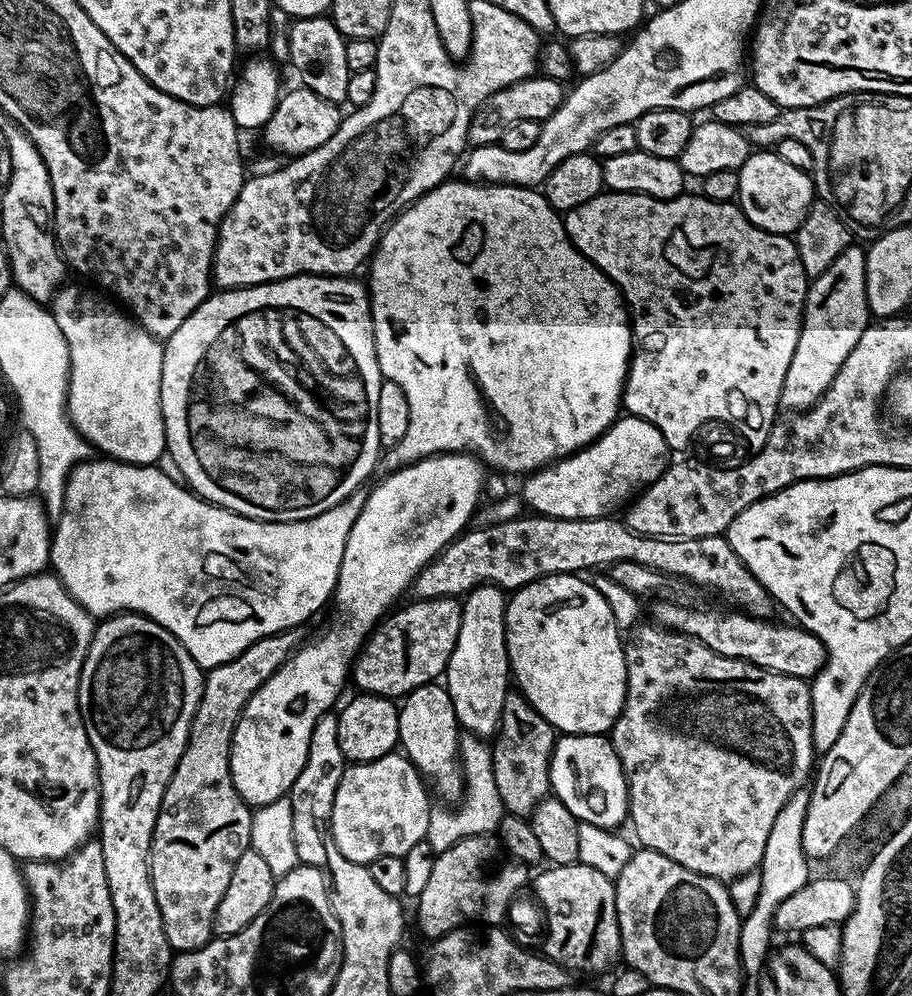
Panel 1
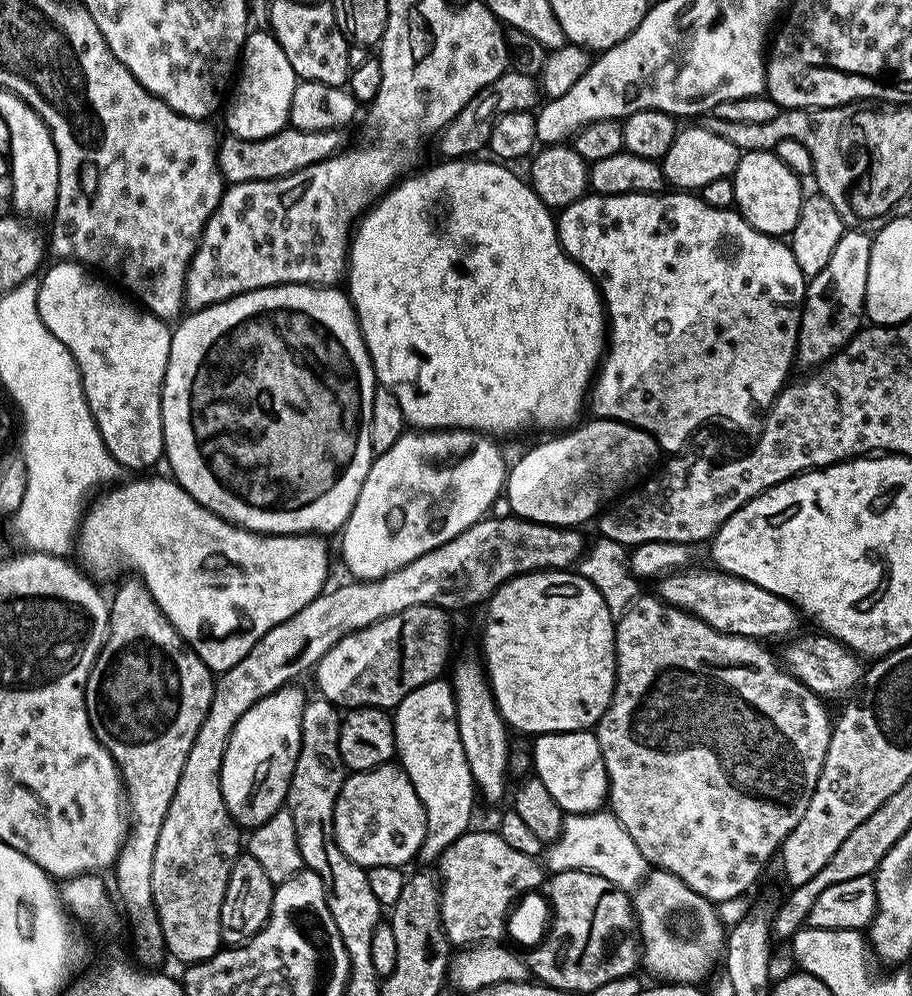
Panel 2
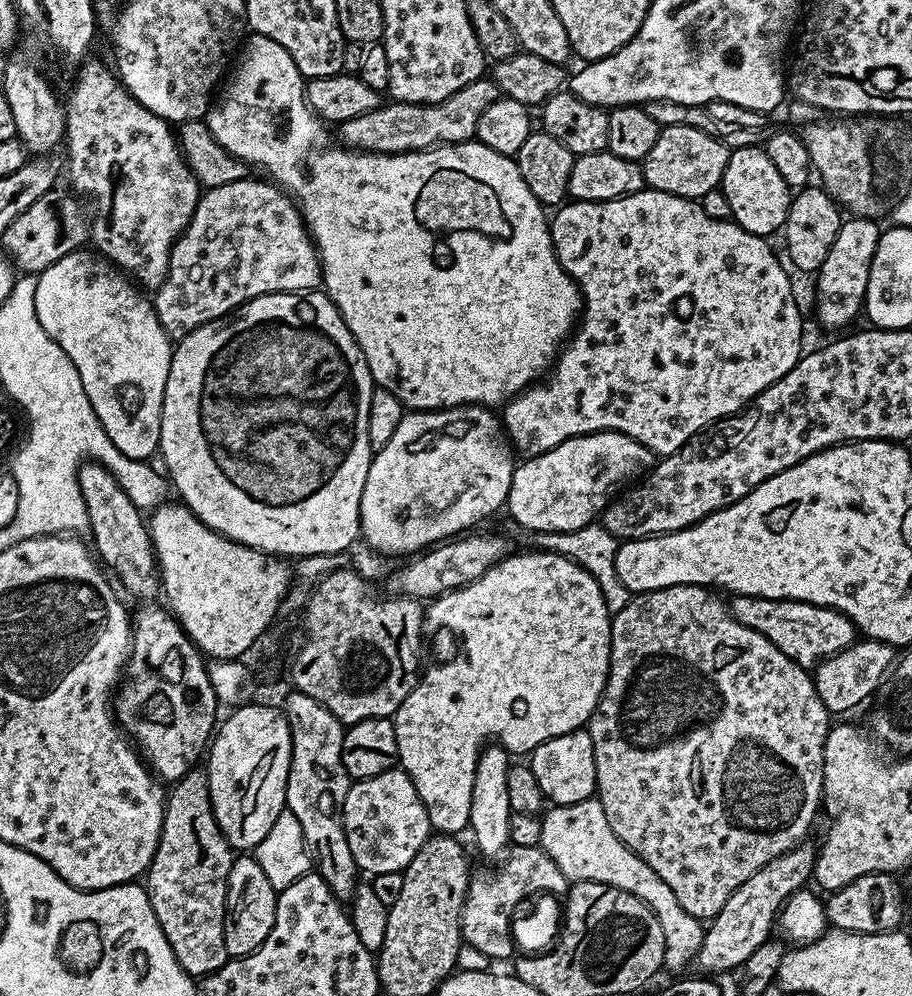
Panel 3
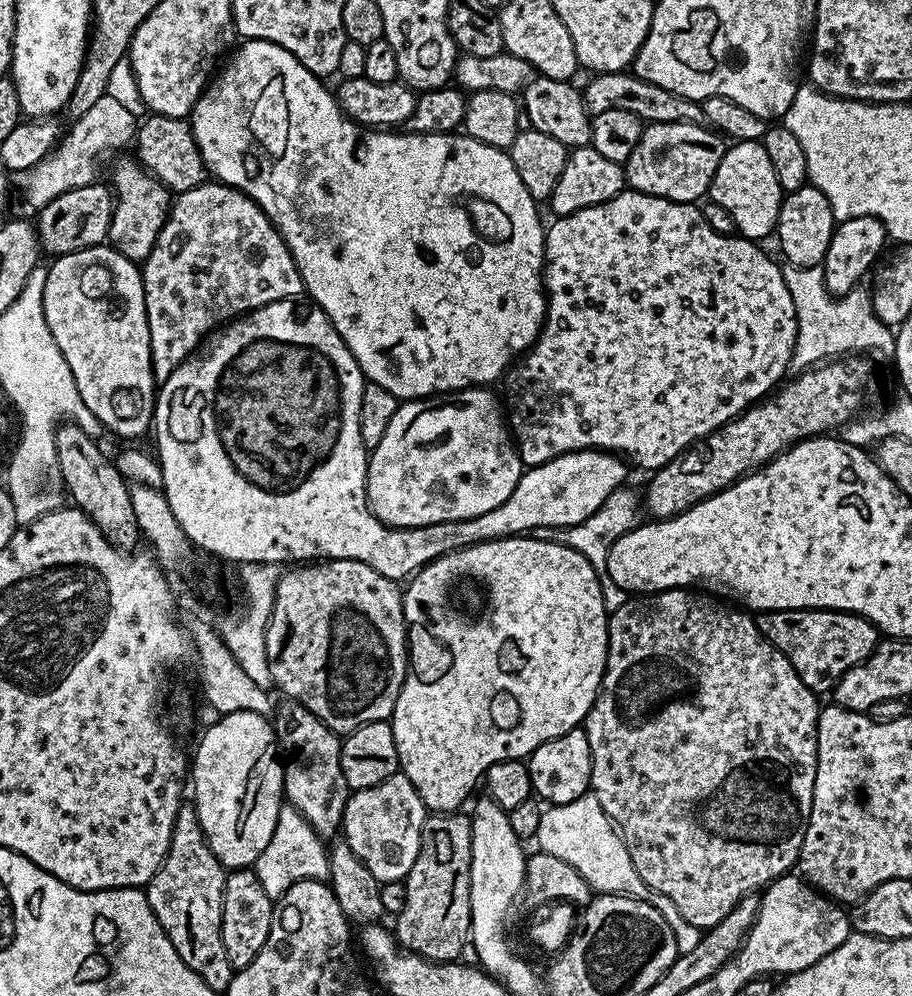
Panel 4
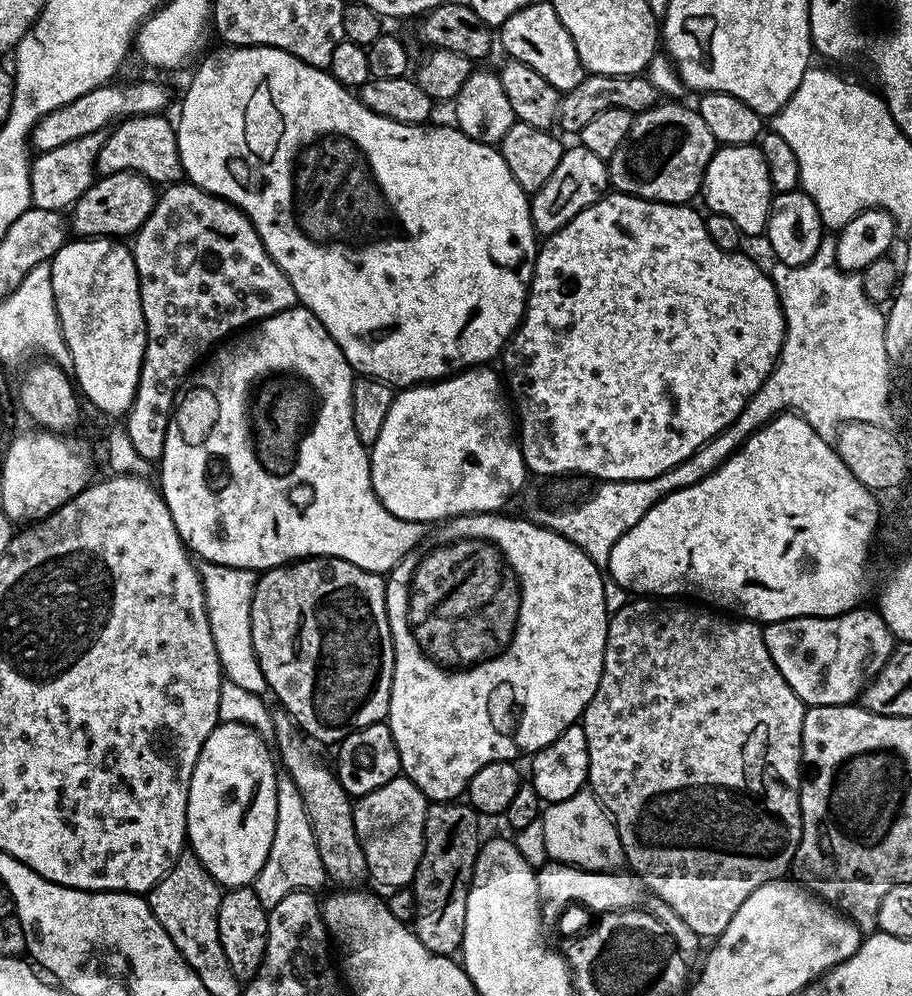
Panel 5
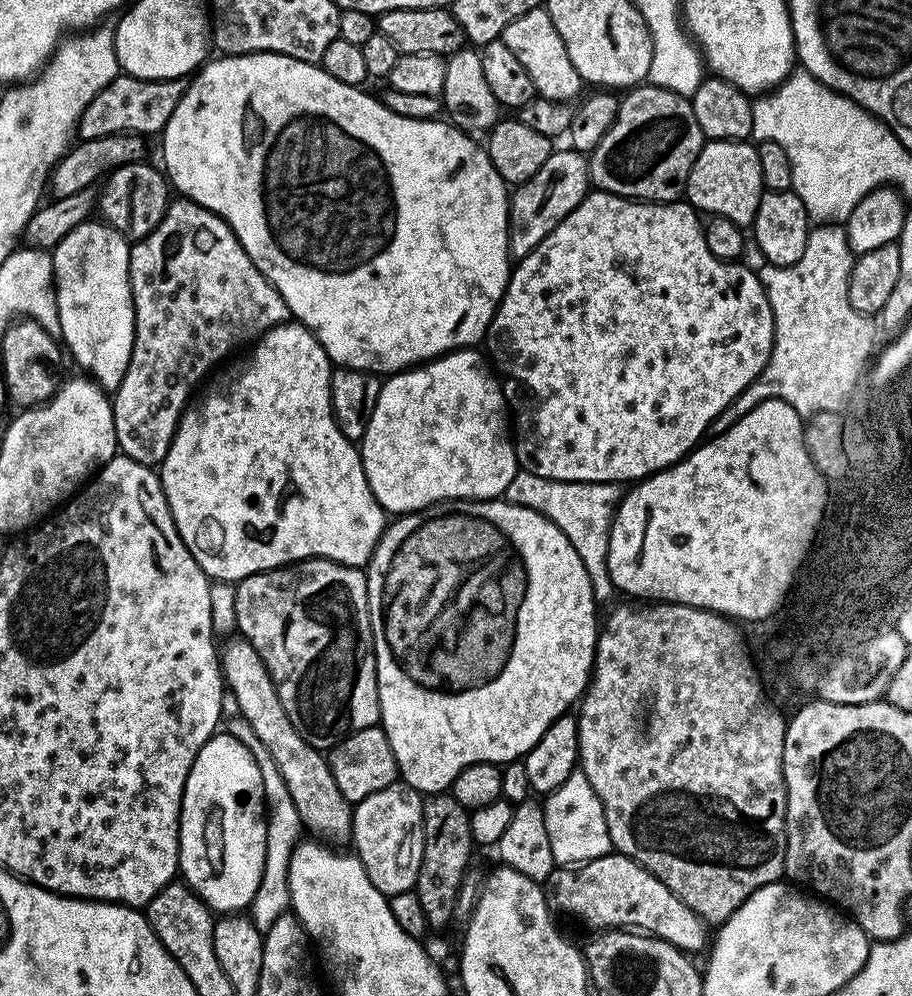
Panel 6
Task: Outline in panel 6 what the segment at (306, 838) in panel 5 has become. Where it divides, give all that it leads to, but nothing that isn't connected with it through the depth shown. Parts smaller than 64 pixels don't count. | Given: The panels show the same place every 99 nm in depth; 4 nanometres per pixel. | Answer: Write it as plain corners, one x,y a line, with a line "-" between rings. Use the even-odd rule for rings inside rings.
242,718
227,721
227,731
231,732
237,740
248,747
256,765
260,767
262,774
262,786
266,797
266,815
268,817
268,829
266,830
266,862
262,870
262,882
258,882
258,890
254,894
250,905
250,915
254,926
258,926
260,932
267,932
278,918
289,911
292,899
290,898
290,882
288,871
290,870
290,858
294,854
296,845
301,843
302,825
298,818
298,810
294,810
294,802
286,790
286,782
282,782
278,766
274,766
274,758
270,758
270,750
258,742
258,738
250,730
250,726

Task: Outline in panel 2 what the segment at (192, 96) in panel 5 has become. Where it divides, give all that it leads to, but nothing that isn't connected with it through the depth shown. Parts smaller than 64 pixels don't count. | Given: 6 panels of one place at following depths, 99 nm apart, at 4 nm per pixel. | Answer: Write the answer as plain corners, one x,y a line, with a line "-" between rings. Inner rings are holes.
249,31
244,39
244,50
238,61
238,75
235,77
234,87
226,104
227,131
233,136
251,140
261,140
282,131
288,124
290,98
294,98
297,83
296,71
290,66
282,46
278,46
271,31
-
461,158
458,160
445,159
444,164
436,164
425,172
417,171
415,174
408,174
403,177
395,186
388,189
371,208
365,211
355,225
350,236
348,245
348,266
346,269
346,291
348,299
352,301
352,308
356,311
356,319
360,321
360,333
364,335
364,345
376,370
377,381
383,387
392,391
394,398
398,398
398,406
402,406
402,414
405,421
416,430
443,430
446,428
471,428
474,432
483,432
485,436
501,438
500,436
512,436
515,432
524,432
527,428
556,428
552,430
568,430
581,419
580,411
585,411
586,401
590,396
590,385
600,367
600,361
606,351
606,309
600,294
600,289
589,276
588,272
578,262
574,262
564,252
560,244
560,236
556,233
556,220
553,213
534,194
532,185
520,180
511,172
511,167
500,162
493,162
484,158

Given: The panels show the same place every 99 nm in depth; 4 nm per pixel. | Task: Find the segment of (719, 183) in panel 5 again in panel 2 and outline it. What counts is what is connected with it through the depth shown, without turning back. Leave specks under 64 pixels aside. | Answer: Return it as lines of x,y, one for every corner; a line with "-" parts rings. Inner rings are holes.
775,151
743,153
730,179
734,186
735,207
744,220
750,222
750,226
777,238
792,233
806,192
800,189
801,177
795,176
778,159

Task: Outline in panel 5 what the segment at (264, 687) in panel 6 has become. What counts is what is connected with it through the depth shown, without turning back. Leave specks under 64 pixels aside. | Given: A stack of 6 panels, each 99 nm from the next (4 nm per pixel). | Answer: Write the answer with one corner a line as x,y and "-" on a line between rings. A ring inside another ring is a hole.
279,706
271,709
274,730
271,739
276,739
275,751
278,764
288,771
291,787
296,788
306,808
310,826
314,830
314,842
318,842
318,858
322,858
324,875
344,890
356,890
363,880
369,879
366,854
358,842
358,830
354,830
353,797
340,785
340,780
331,767
322,766
310,752
300,727
292,720
291,714

